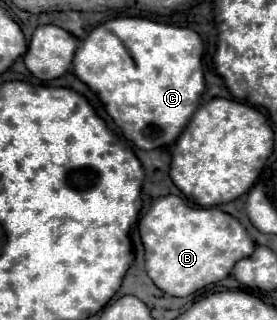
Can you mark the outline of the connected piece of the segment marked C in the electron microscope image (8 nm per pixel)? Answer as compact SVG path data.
M114 18L96 26L80 44L74 72L98 94L126 140L142 150L154 150L174 144L200 104L206 86L202 52L202 38L190 28L144 18Z

